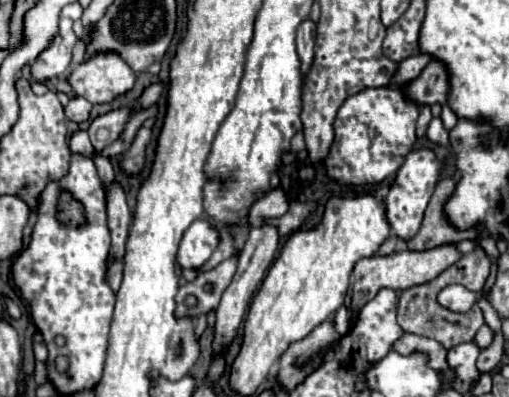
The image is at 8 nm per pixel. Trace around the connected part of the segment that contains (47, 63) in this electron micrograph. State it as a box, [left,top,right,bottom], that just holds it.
[31,19,77,81]

